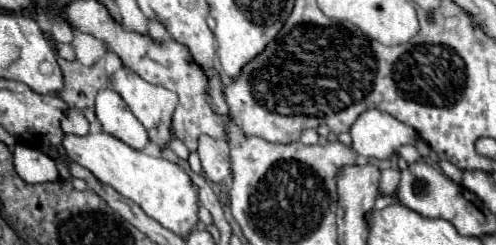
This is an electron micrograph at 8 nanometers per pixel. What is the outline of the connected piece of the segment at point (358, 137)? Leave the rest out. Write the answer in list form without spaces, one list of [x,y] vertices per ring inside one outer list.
[[[383,110],[363,112],[351,126],[353,150],[367,158],[389,158],[399,146],[415,144],[417,132]]]

